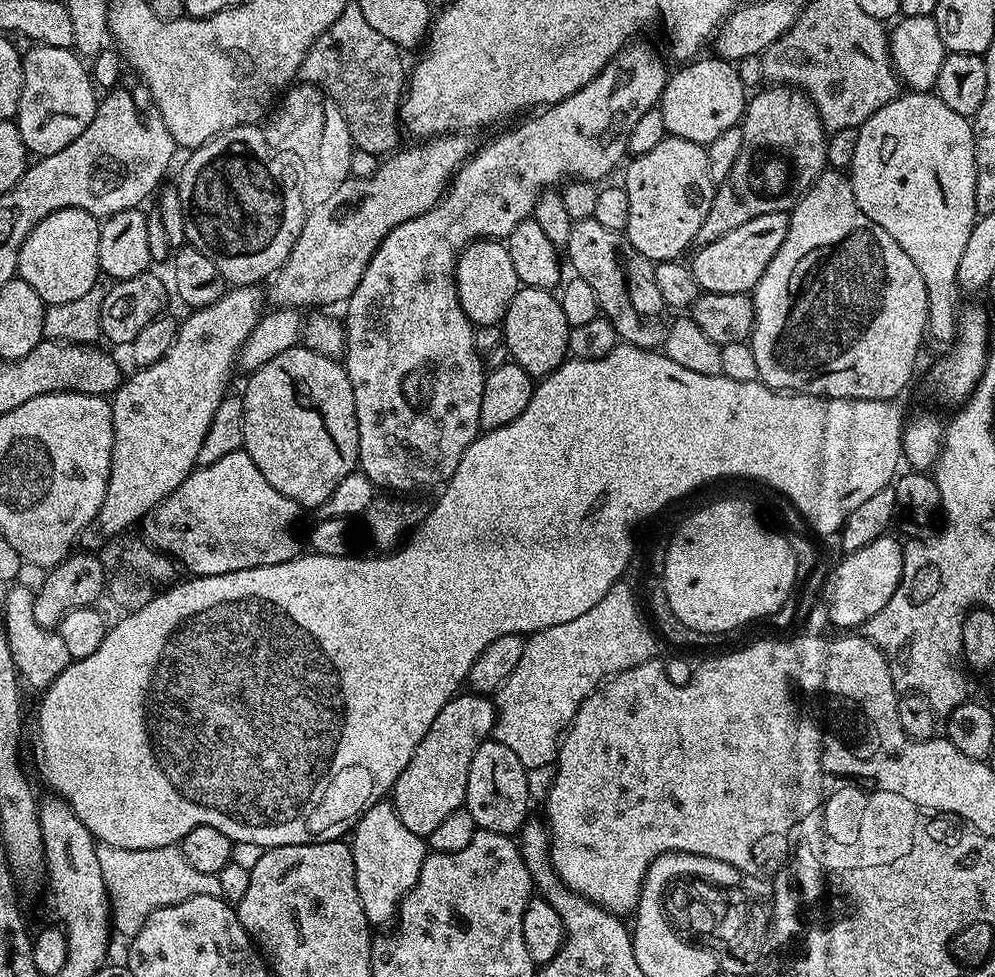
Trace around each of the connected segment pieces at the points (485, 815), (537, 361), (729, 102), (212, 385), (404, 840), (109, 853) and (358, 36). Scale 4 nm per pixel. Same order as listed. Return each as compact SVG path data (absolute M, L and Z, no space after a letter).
M495 738L483 740L474 750L474 758L470 762L470 778L466 782L464 804L474 818L477 829L512 836L519 833L524 826L528 813L528 776L529 769L518 762L518 754L510 750Z
M521 286L510 302L502 321L504 345L508 347L511 363L522 366L526 374L533 378L543 378L569 359L568 323L562 314L559 299L546 288L526 288Z
M719 58L712 60L693 59L685 68L680 68L671 73L660 96L658 105L662 118L664 119L664 131L668 136L681 136L695 144L707 145L722 134L722 130L730 130L741 123L746 111L746 95L744 96L744 80L735 63Z
M251 284L232 286L222 298L218 298L218 302L189 311L189 316L179 321L174 346L170 346L154 366L136 368L133 376L129 380L127 377L116 389L110 400L114 426L110 478L106 498L102 498L102 506L94 521L102 535L116 536L131 524L139 525L197 467L198 450L206 438L206 430L210 430L214 410L218 410L229 391L228 383L232 380L232 367L237 367L240 347L246 342L250 330L254 330L265 307L266 296L260 290Z
M387 799L372 804L358 817L351 829L351 836L354 878L362 910L369 925L391 925L397 919L401 900L420 877L426 855L425 837L406 830L406 826L402 826L402 818L398 818L395 806Z
M97 843L98 863L106 882L108 898L112 906L114 928L125 938L131 938L142 930L144 920L154 910L186 902L195 896L222 897L222 886L216 874L202 874L194 870L180 852L179 847L151 848L150 850L126 850L118 846Z
M349 2L340 17L310 46L298 76L305 85L320 88L340 108L352 143L359 151L361 148L364 152L388 154L401 143L402 137L400 102L406 91L406 64L404 68L400 56L401 49L390 38L382 38L362 18L359 6Z

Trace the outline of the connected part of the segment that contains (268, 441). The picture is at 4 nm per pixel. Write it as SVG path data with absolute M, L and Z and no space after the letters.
M297 346L286 350L282 354L278 354L278 358L270 358L270 362L266 362L257 370L247 377L248 385L242 389L244 398L244 447L243 451L247 452L248 457L254 462L254 466L258 466L258 470L262 470L262 474L266 478L266 482L270 482L270 486L274 486L274 490L278 490L278 494L282 494L286 498L293 500L301 509L312 508L319 509L322 502L326 502L326 498L330 498L330 494L334 494L334 486L338 486L338 482L342 482L342 478L346 478L346 474L357 471L360 463L360 443L358 442L358 418L354 410L354 390L350 386L350 378L348 371L339 359L331 356L323 356L314 350Z

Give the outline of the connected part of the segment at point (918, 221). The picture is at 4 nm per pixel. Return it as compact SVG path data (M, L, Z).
M909 91L882 106L882 110L861 124L859 130L858 146L850 169L854 198L862 214L866 214L870 222L878 222L878 226L882 226L882 230L906 250L910 262L918 266L918 274L922 274L922 282L926 282L928 295L927 335L944 346L951 345L958 331L958 262L966 250L970 230L978 219L974 202L976 155L972 121L962 114L954 114L954 110L931 91Z

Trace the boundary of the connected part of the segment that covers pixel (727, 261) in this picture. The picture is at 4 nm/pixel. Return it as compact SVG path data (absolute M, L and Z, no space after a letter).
M787 212L762 214L718 238L716 242L697 247L696 257L690 260L690 267L700 289L722 294L751 293L762 278L762 274L766 274L766 266L770 266L770 258L778 254L778 246L782 246L786 238L788 217Z

